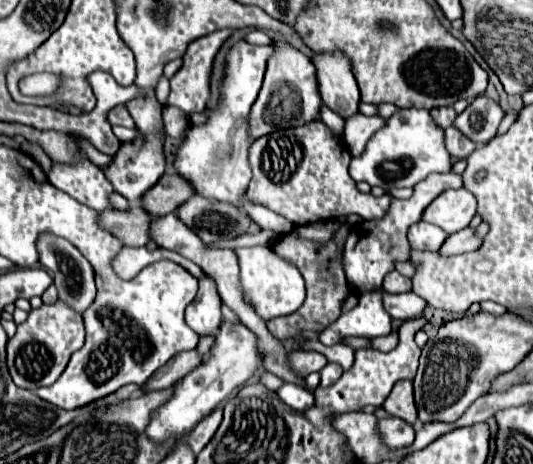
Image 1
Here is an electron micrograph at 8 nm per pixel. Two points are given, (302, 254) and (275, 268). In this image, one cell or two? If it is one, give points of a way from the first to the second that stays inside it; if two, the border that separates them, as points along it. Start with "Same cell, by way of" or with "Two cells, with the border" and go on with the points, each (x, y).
Two cells, with the border (266, 322), (276, 317), (290, 316), (304, 304), (306, 298), (305, 281), (298, 268), (278, 257), (272, 251), (271, 246)

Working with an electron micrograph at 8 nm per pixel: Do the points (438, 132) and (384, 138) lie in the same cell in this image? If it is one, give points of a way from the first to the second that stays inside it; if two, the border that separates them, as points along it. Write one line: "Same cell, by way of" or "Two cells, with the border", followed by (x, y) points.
Same cell, by way of (388, 134)

